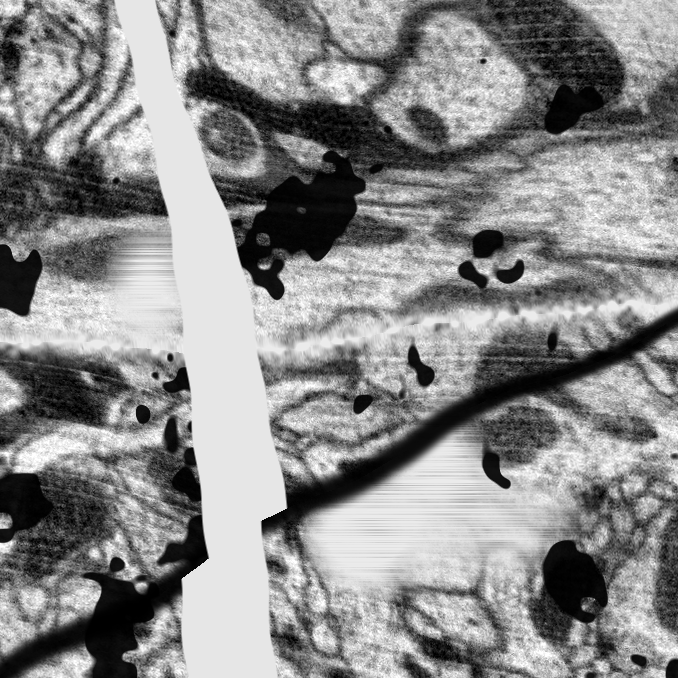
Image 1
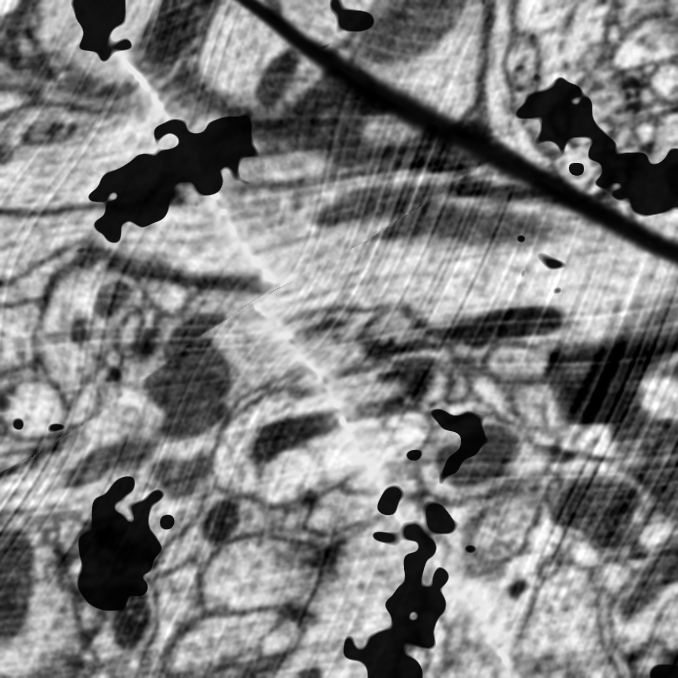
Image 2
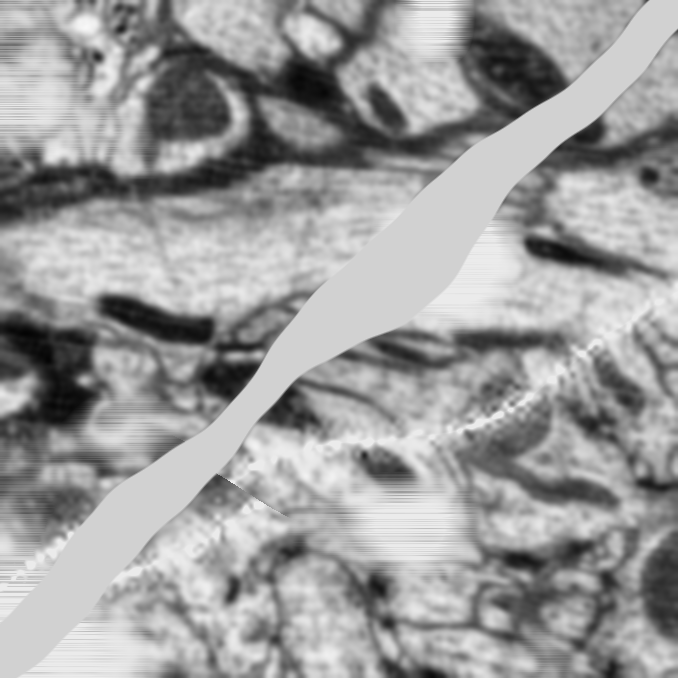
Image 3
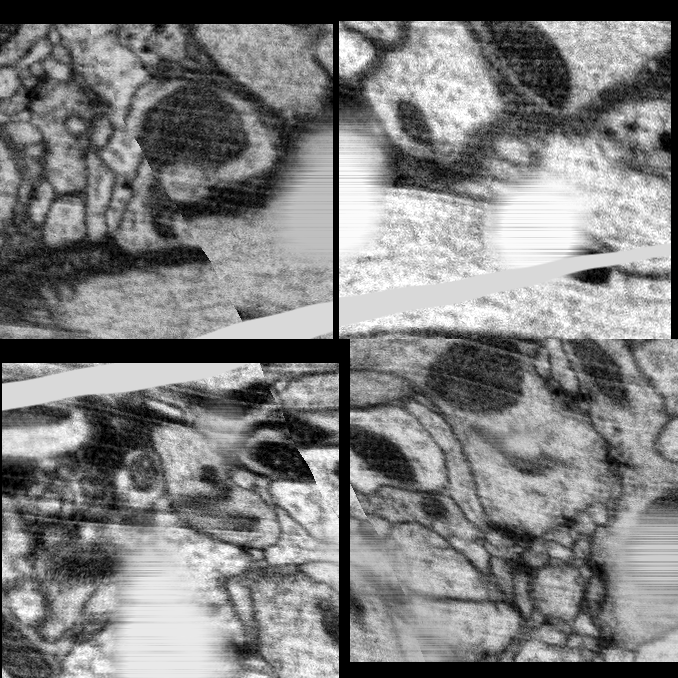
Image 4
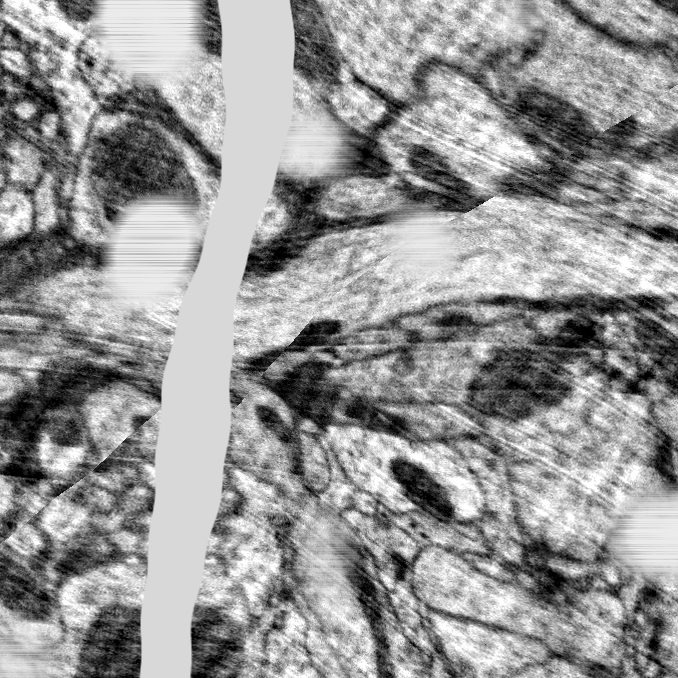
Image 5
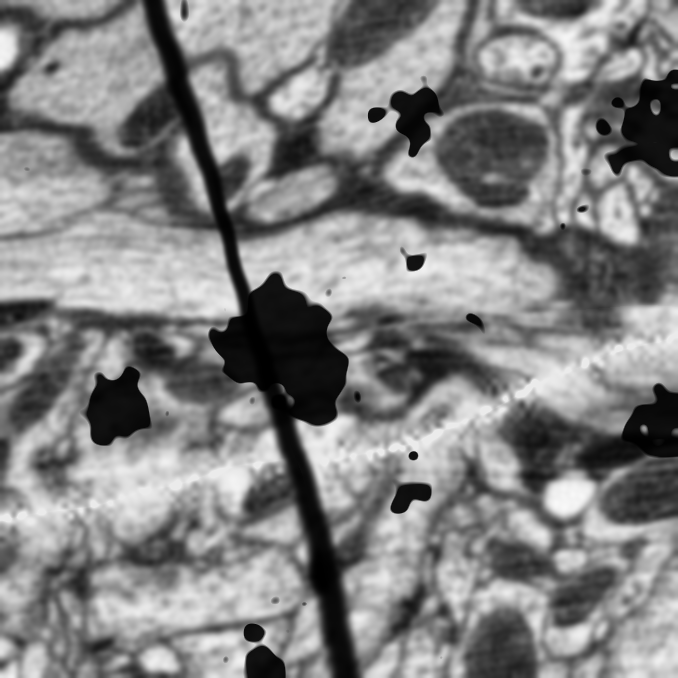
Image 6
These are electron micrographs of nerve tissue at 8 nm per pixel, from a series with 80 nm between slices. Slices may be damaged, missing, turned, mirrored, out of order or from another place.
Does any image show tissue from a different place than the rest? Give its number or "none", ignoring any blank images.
none

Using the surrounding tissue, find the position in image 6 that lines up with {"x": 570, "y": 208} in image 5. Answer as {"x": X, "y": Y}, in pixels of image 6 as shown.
{"x": 182, "y": 229}

